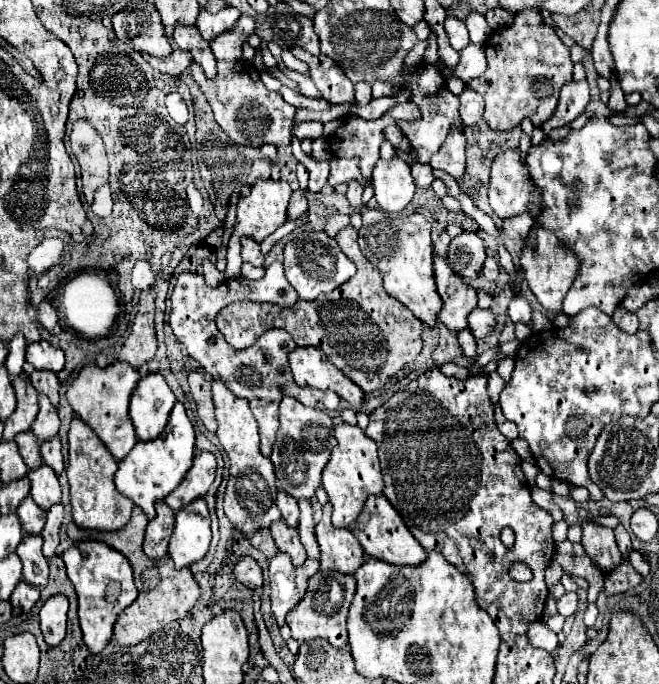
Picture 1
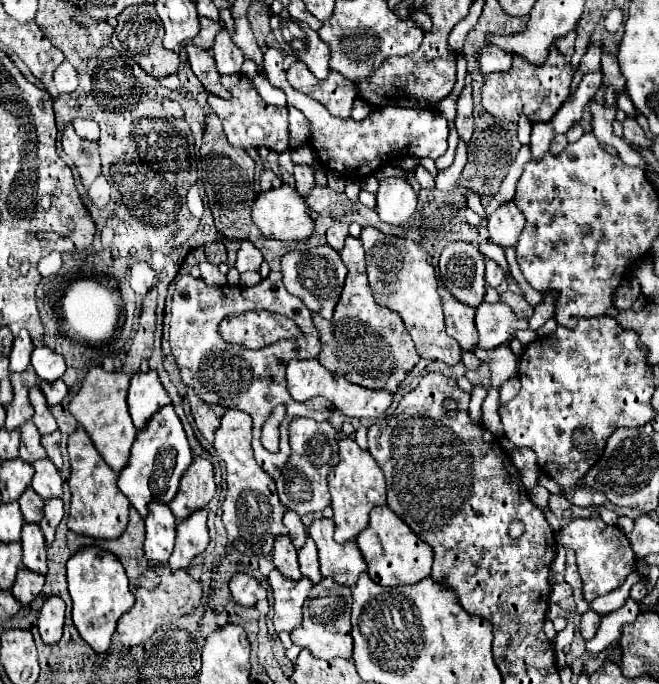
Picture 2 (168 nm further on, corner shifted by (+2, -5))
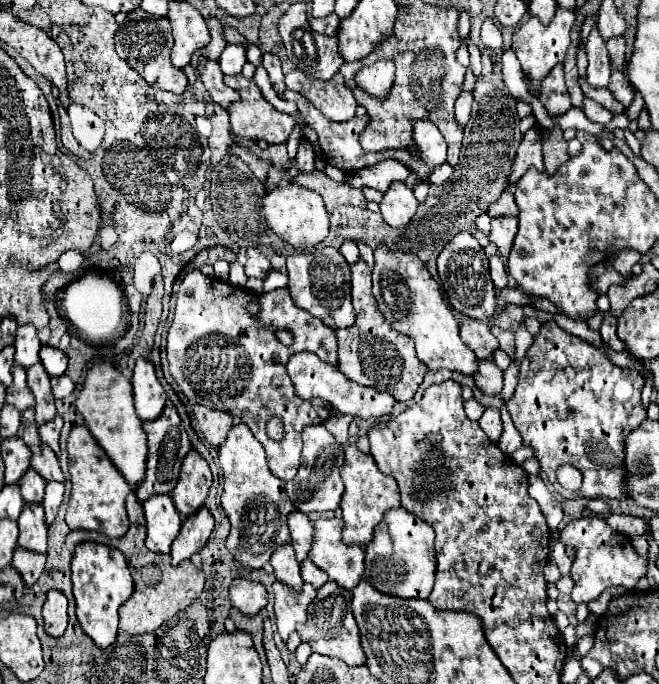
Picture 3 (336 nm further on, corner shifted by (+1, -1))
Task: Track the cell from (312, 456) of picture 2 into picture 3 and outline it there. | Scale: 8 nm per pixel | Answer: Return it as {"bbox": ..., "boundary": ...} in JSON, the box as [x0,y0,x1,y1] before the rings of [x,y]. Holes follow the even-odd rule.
{"bbox":[286,424,344,514],"boundary":[[[324,424],[306,426],[302,430],[302,464],[296,474],[296,478],[286,482],[286,494],[292,500],[294,508],[308,514],[308,512],[324,512],[324,510],[336,510],[344,492],[344,482],[340,476],[342,468],[342,446],[334,440],[334,436],[326,430]]]}

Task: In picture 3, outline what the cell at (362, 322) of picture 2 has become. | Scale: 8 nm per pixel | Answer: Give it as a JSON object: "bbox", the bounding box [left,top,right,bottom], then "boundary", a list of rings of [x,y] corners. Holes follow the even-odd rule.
{"bbox":[334,258,428,402],"boundary":[[[360,258],[358,262],[350,264],[350,272],[352,272],[352,304],[356,310],[356,322],[350,328],[334,330],[338,338],[338,370],[356,384],[390,392],[400,402],[410,400],[428,368],[424,362],[416,358],[412,338],[408,334],[394,330],[392,324],[378,310],[378,304],[372,296],[370,266]]]}

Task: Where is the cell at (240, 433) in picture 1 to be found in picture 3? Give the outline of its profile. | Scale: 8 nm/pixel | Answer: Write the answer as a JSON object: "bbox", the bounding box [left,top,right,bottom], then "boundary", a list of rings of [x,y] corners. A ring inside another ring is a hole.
{"bbox":[218,422,294,568],"boundary":[[[238,422],[230,428],[224,444],[220,444],[218,448],[218,456],[224,472],[222,508],[232,524],[226,548],[244,566],[264,568],[276,546],[290,542],[286,520],[288,514],[294,512],[294,506],[284,492],[284,482],[270,472],[264,448],[244,422]]]}

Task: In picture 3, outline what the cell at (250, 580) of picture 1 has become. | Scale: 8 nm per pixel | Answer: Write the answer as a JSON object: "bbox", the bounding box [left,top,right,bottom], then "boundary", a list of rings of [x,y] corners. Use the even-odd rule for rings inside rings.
{"bbox":[230,578,268,616],"boundary":[[[234,578],[230,584],[230,600],[242,614],[254,616],[268,604],[268,592],[260,582],[248,578]]]}

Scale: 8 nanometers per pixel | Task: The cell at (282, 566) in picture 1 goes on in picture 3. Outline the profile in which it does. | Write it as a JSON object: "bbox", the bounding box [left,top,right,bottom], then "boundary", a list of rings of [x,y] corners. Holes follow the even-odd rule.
{"bbox":[274,580,316,642],"boundary":[[[276,580],[274,582],[274,612],[276,612],[276,626],[286,642],[288,636],[294,632],[294,626],[298,622],[306,620],[306,608],[316,596],[316,588],[312,584],[304,584],[302,590],[294,590],[292,586]]]}

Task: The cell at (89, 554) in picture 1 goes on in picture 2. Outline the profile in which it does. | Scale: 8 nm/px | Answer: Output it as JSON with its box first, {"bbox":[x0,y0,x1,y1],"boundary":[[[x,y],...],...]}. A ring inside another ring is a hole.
{"bbox":[67,546,133,652],"boundary":[[[89,546],[75,552],[67,562],[67,582],[73,600],[73,624],[81,638],[95,650],[105,652],[111,644],[117,620],[133,606],[133,594],[129,590],[129,580],[125,568],[111,552]]]}

